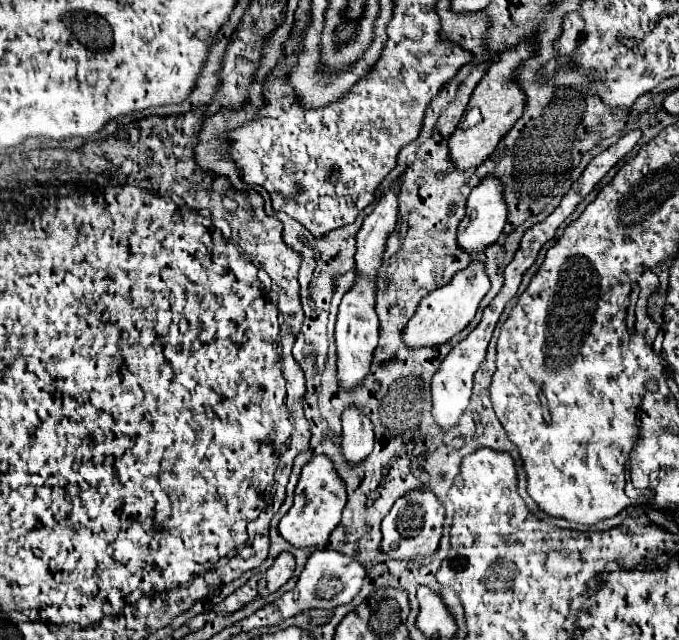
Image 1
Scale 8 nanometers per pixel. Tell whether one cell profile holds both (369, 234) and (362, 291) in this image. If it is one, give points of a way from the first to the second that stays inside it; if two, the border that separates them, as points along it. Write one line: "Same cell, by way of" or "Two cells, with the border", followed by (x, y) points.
Same cell, by way of (367, 263)

